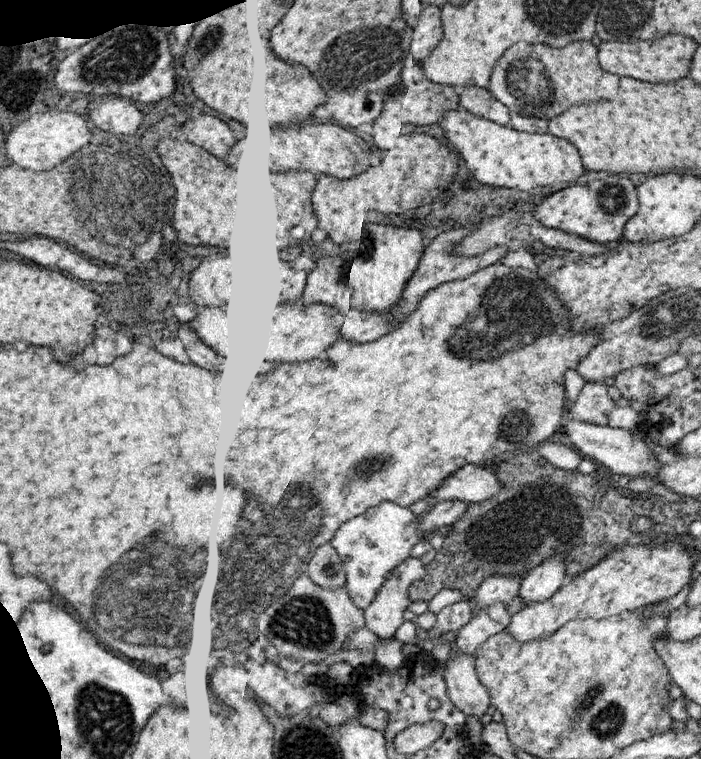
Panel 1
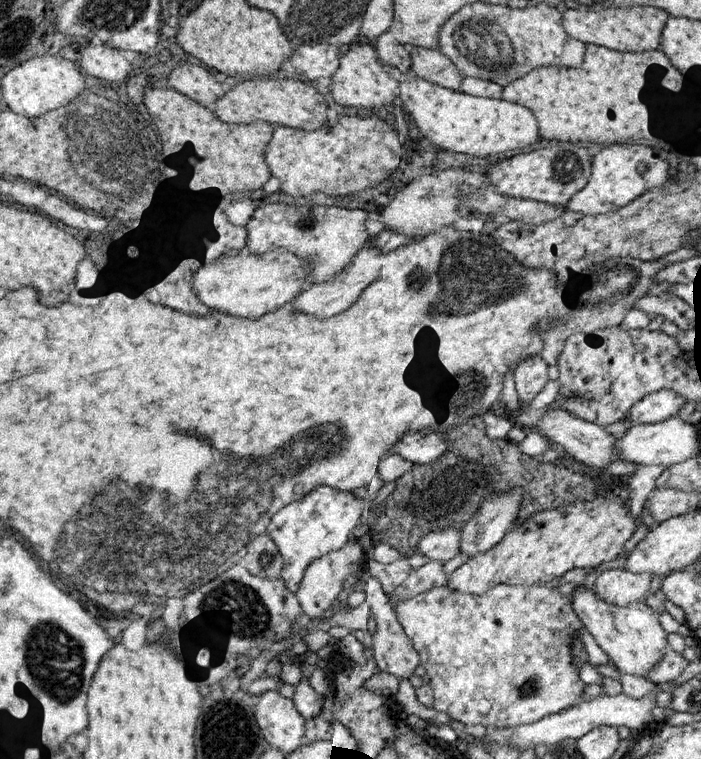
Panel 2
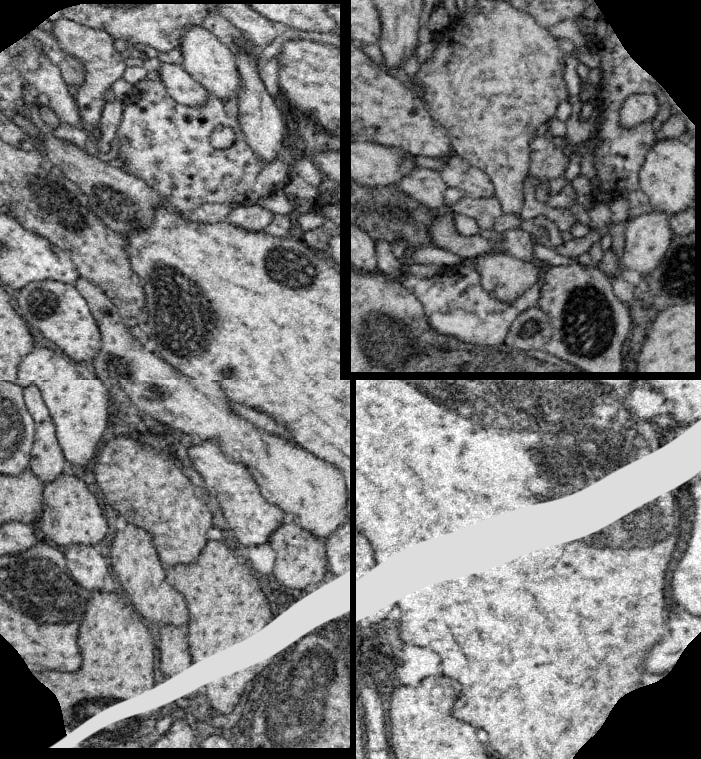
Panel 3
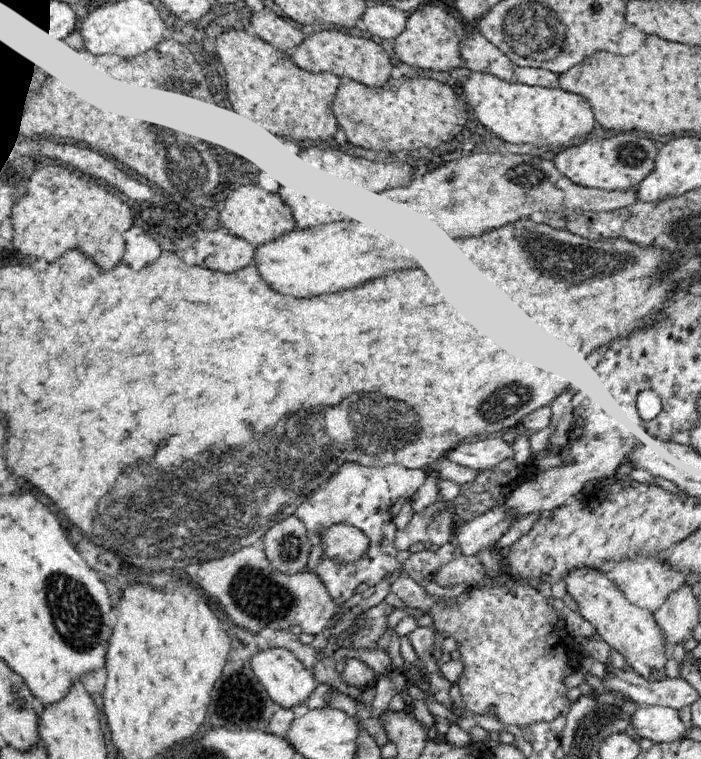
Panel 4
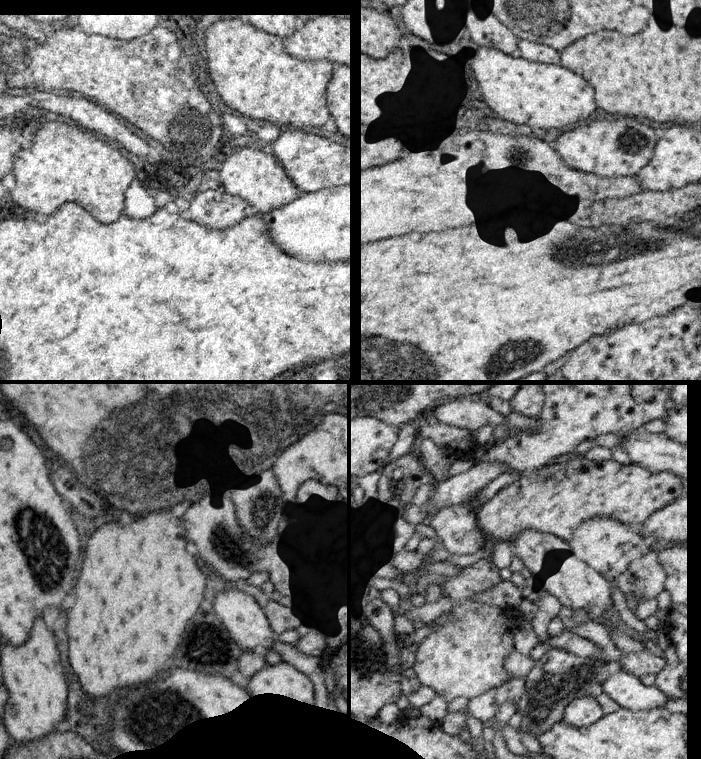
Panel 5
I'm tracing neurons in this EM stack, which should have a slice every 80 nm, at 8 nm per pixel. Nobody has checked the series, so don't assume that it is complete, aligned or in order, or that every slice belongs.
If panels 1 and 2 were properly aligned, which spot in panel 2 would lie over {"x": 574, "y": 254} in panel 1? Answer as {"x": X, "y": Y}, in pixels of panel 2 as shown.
{"x": 519, "y": 220}

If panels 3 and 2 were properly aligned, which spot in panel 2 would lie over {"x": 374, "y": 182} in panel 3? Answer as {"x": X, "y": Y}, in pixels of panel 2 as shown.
{"x": 482, "y": 499}

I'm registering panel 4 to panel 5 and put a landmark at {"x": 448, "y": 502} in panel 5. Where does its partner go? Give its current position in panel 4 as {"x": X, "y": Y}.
{"x": 485, "y": 534}

